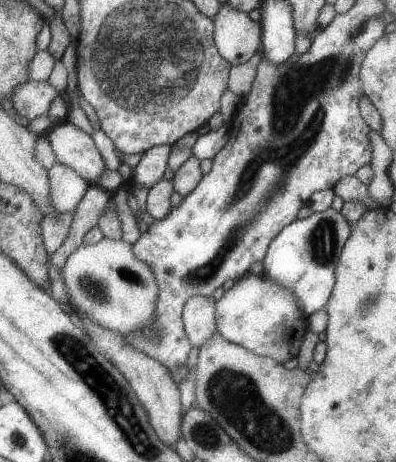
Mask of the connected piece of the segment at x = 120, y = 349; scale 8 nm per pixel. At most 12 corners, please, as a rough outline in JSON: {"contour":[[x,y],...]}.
{"contour":[[84,327],[121,369],[166,445],[181,436],[180,389],[169,369],[100,327]]}

